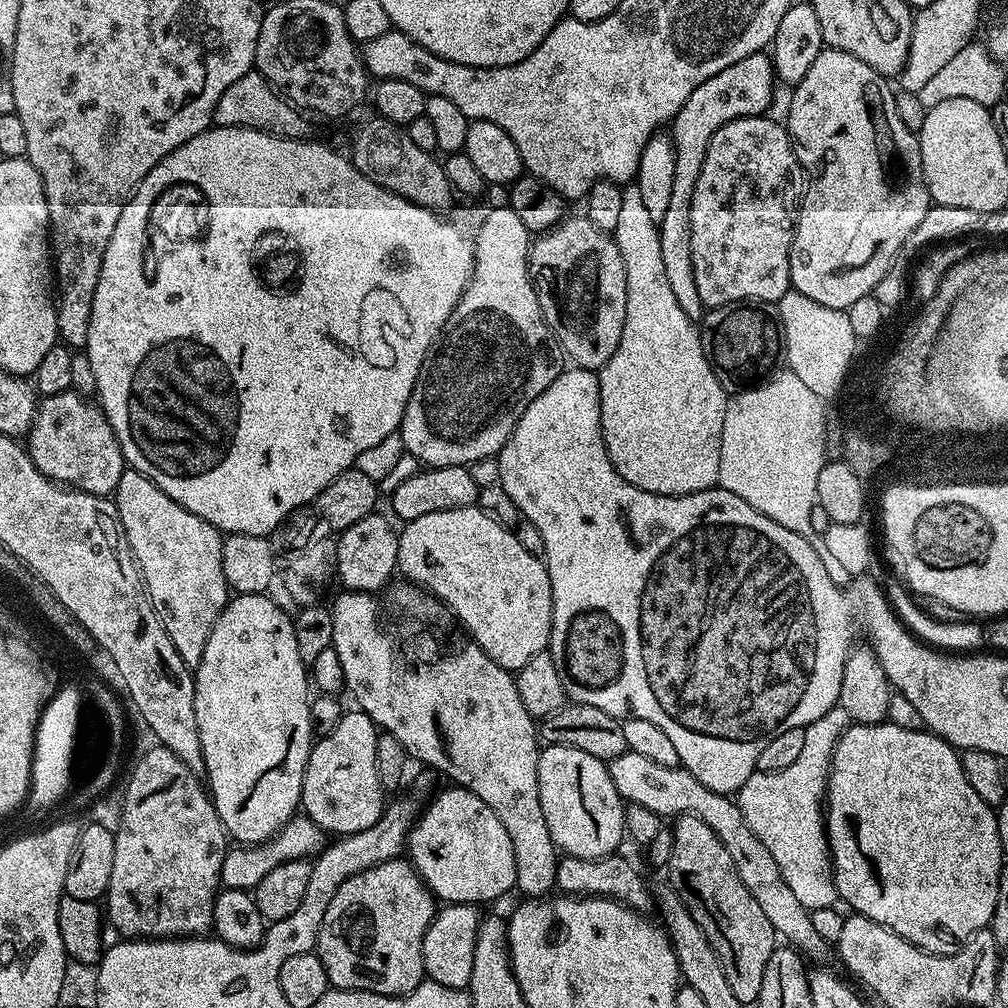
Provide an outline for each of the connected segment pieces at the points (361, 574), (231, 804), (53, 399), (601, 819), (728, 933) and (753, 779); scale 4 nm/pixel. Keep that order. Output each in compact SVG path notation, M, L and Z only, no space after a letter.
M373 514L354 522L354 526L343 529L336 540L337 564L336 573L343 587L350 592L379 593L379 588L388 584L388 579L398 572L398 542L397 529L392 529L393 521L387 515Z
M268 594L233 595L222 610L210 638L206 642L206 650L200 663L194 668L194 718L198 722L198 734L202 742L204 755L204 772L206 773L206 788L216 808L218 818L233 841L240 846L255 846L271 840L301 807L300 795L308 756L312 753L314 743L314 725L310 718L310 672L298 654L298 638L294 638L293 617L287 616Z
M75 390L43 397L37 403L32 429L26 433L26 447L29 458L43 476L95 496L111 497L126 467L120 443L104 416L104 409Z
M549 744L541 747L538 758L538 794L542 798L542 815L546 817L546 830L561 853L577 856L583 860L597 860L611 856L617 851L620 839L625 839L625 801L620 799L618 790L608 773L608 764L586 754L586 750L574 750L570 746Z
M683 815L671 825L671 830L676 841L666 869L667 883L682 898L686 910L694 914L694 922L706 930L706 938L710 938L710 946L714 946L738 1002L755 1005L758 990L762 990L766 962L770 962L770 954L778 946L774 926L770 926L766 914L754 902L754 894L738 878L734 858L730 858L726 846L722 846L718 834L702 818Z
M838 706L831 708L804 729L806 742L791 766L777 772L752 772L738 793L746 826L750 826L750 830L754 830L766 845L766 850L770 850L794 898L809 910L831 908L838 900L832 877L832 854L828 851L826 797L834 750L851 723L853 721L846 710Z

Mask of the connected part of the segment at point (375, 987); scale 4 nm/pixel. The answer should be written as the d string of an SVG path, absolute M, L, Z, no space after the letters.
M404 858L375 864L373 868L354 874L342 882L342 886L338 886L338 894L334 894L334 902L330 902L330 910L326 910L326 918L322 918L318 938L314 941L314 951L326 966L329 985L332 988L348 988L352 992L373 992L383 996L405 996L413 992L425 979L422 938L437 911L436 897Z

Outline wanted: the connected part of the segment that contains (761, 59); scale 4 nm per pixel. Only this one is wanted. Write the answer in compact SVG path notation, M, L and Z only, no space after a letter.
M767 51L755 52L742 58L742 62L734 62L734 66L726 66L726 70L714 74L714 78L706 78L706 82L702 82L702 86L698 86L698 90L694 90L694 94L686 98L682 110L678 110L676 117L670 121L670 135L674 142L674 195L670 198L670 207L666 209L666 218L658 221L662 262L678 307L691 320L703 320L706 311L702 294L698 294L698 282L694 282L690 210L694 186L698 186L698 174L702 174L702 162L706 162L710 138L714 138L714 134L718 134L722 126L738 118L765 115L772 104L772 91L775 88L778 88L778 81L772 68L771 55Z

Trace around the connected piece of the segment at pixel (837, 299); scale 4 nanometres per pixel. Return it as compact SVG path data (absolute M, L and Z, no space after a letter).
M826 46L820 51L818 58L814 58L810 70L806 70L806 78L802 78L802 82L798 82L791 89L792 101L788 104L786 127L788 137L792 139L792 148L796 152L798 162L806 177L806 187L803 189L802 199L798 204L796 234L792 237L792 245L790 246L790 282L798 294L806 294L806 298L812 298L814 302L822 302L822 306L847 310L852 303L857 302L863 296L873 295L882 274L886 274L886 270L890 270L902 242L906 242L906 238L910 238L910 234L914 234L918 222L922 222L922 218L926 218L930 207L930 197L924 181L922 154L917 133L906 130L906 126L902 126L902 118L898 118L898 110L896 109L894 88L888 84L891 83L885 77L879 76L873 68L866 66L866 62L854 58L854 54Z

